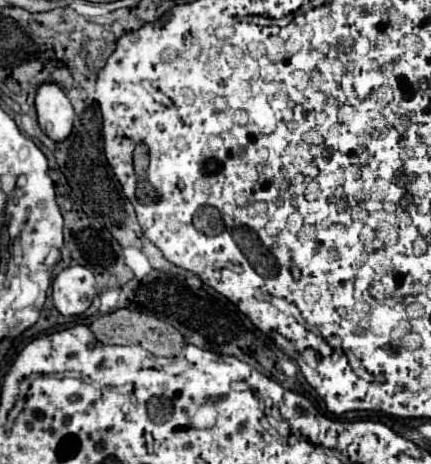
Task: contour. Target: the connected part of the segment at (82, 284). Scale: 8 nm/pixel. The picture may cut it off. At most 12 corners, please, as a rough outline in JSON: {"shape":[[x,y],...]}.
{"shape":[[69,266],[53,280],[53,304],[63,316],[85,312],[95,276]]}

